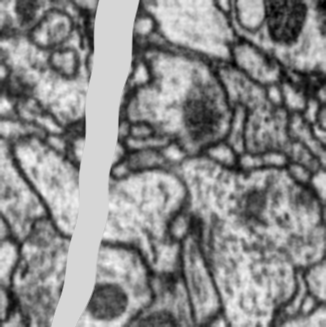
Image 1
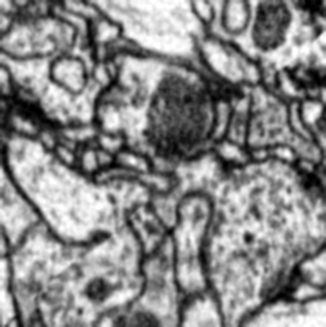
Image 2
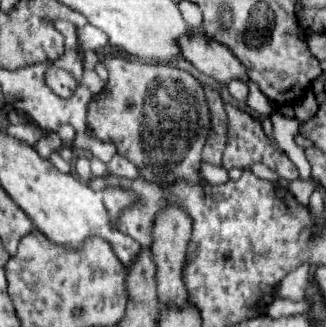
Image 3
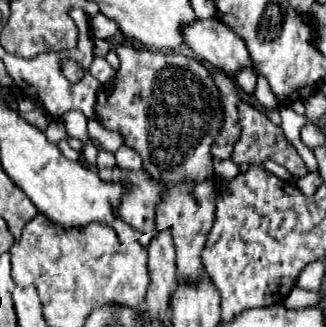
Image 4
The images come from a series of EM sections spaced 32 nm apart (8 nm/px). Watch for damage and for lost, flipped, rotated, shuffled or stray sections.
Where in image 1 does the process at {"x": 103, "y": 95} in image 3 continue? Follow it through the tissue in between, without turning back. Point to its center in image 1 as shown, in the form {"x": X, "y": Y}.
{"x": 187, "y": 101}

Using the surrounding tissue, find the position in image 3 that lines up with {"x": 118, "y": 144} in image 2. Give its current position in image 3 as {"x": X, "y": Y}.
{"x": 111, "y": 150}

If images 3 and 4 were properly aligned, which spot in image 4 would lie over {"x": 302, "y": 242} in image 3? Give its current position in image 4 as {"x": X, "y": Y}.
{"x": 322, "y": 232}

